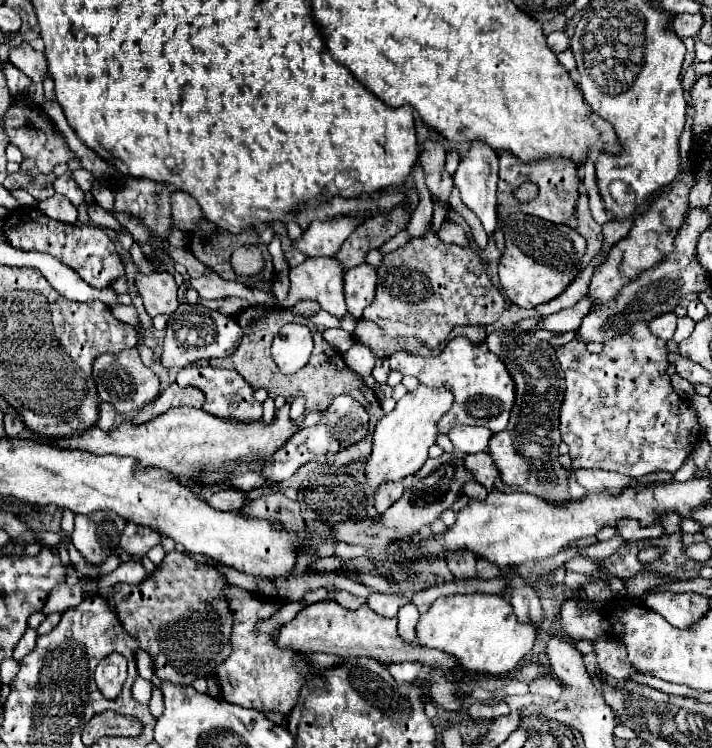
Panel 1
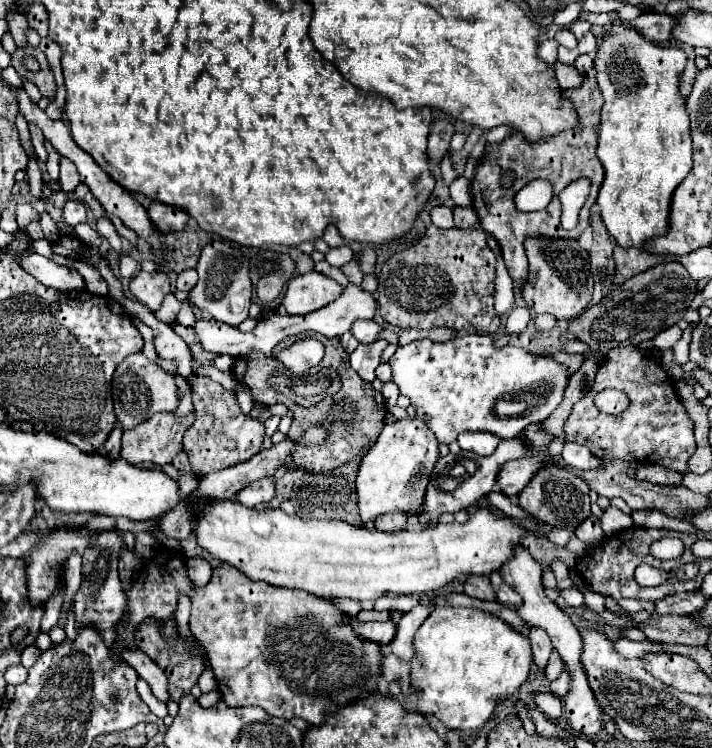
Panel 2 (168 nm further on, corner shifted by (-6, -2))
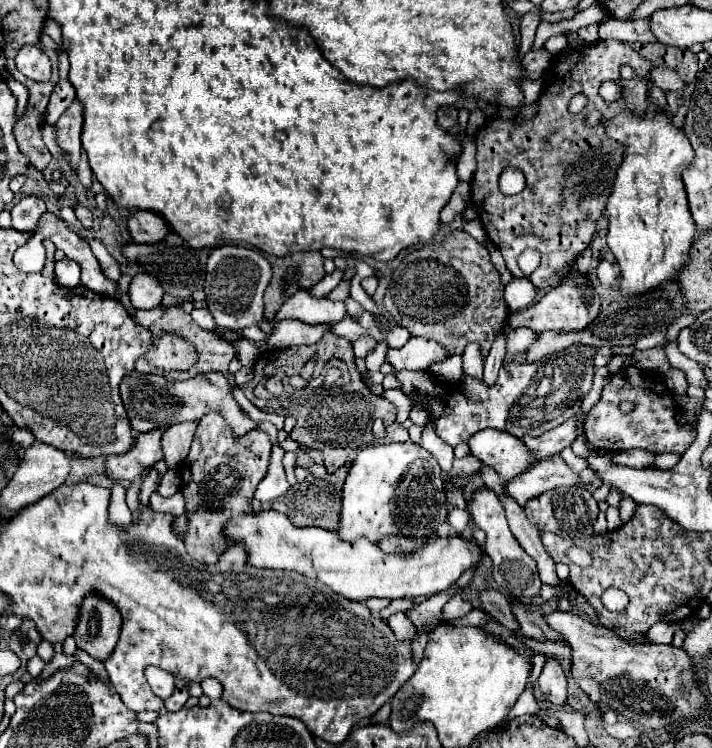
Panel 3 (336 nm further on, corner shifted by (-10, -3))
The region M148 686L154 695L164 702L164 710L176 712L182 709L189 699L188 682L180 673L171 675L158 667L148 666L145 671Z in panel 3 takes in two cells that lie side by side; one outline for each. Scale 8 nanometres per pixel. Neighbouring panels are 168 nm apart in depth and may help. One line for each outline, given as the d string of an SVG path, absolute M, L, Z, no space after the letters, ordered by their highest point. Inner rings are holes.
M148 666L145 671L145 678L148 686L154 695L160 697L163 701L173 695L175 690L174 675L158 667Z
M180 673L174 675L175 690L173 690L173 695L171 697L164 699L164 710L170 712L176 712L182 709L189 699L189 688L188 682L185 677L182 677Z

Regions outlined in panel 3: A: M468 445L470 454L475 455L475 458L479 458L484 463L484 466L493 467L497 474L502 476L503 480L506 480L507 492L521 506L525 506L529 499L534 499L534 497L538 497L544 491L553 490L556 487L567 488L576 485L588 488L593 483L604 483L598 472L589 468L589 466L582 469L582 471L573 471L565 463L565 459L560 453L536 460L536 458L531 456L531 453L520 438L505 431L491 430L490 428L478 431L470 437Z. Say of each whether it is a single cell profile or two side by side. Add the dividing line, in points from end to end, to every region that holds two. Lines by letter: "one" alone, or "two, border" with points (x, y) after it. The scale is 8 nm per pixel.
A: two, border (536, 461), (533, 461), (523, 471), (506, 482)

